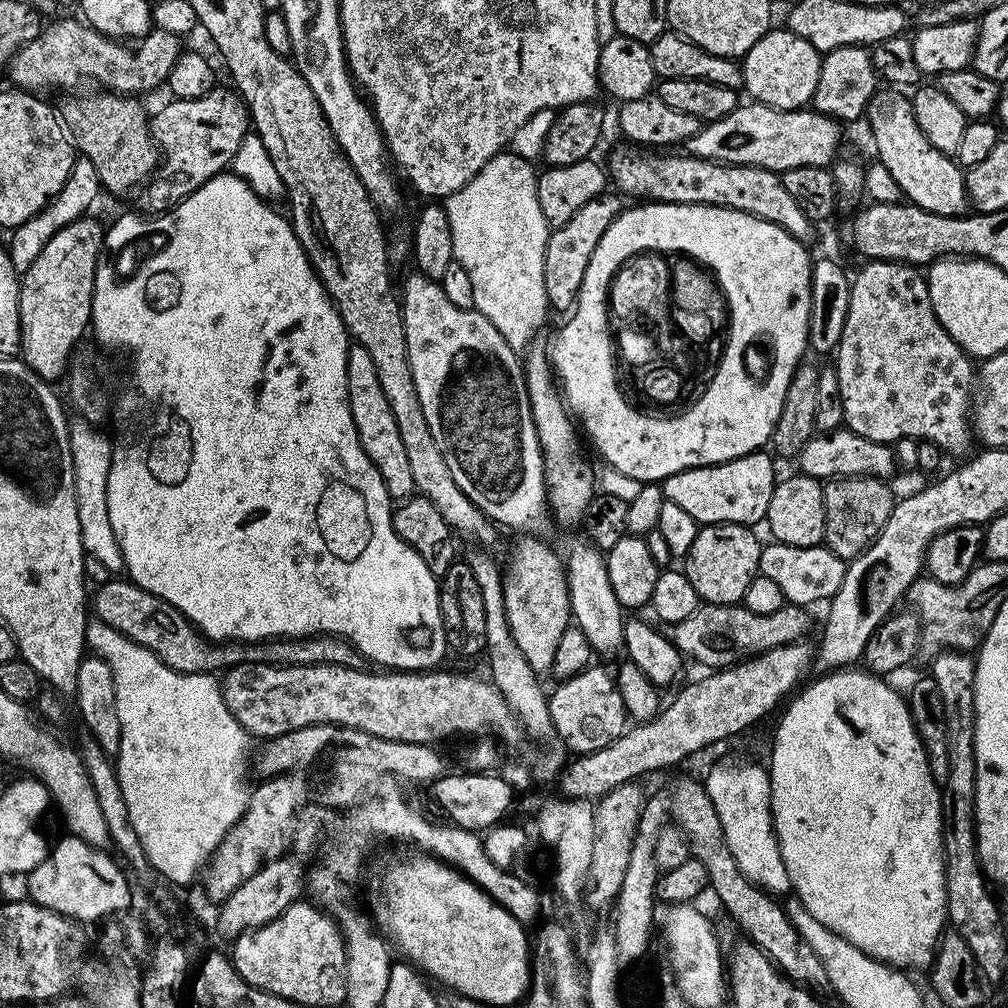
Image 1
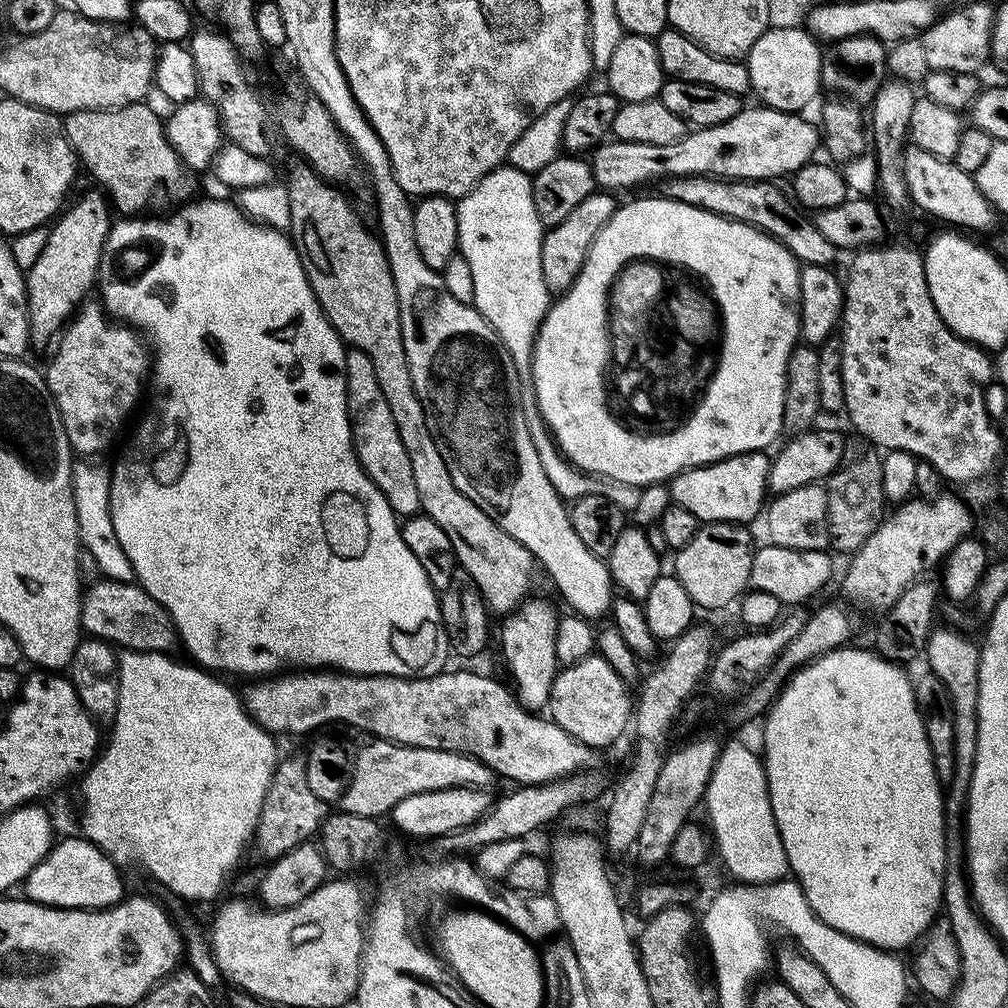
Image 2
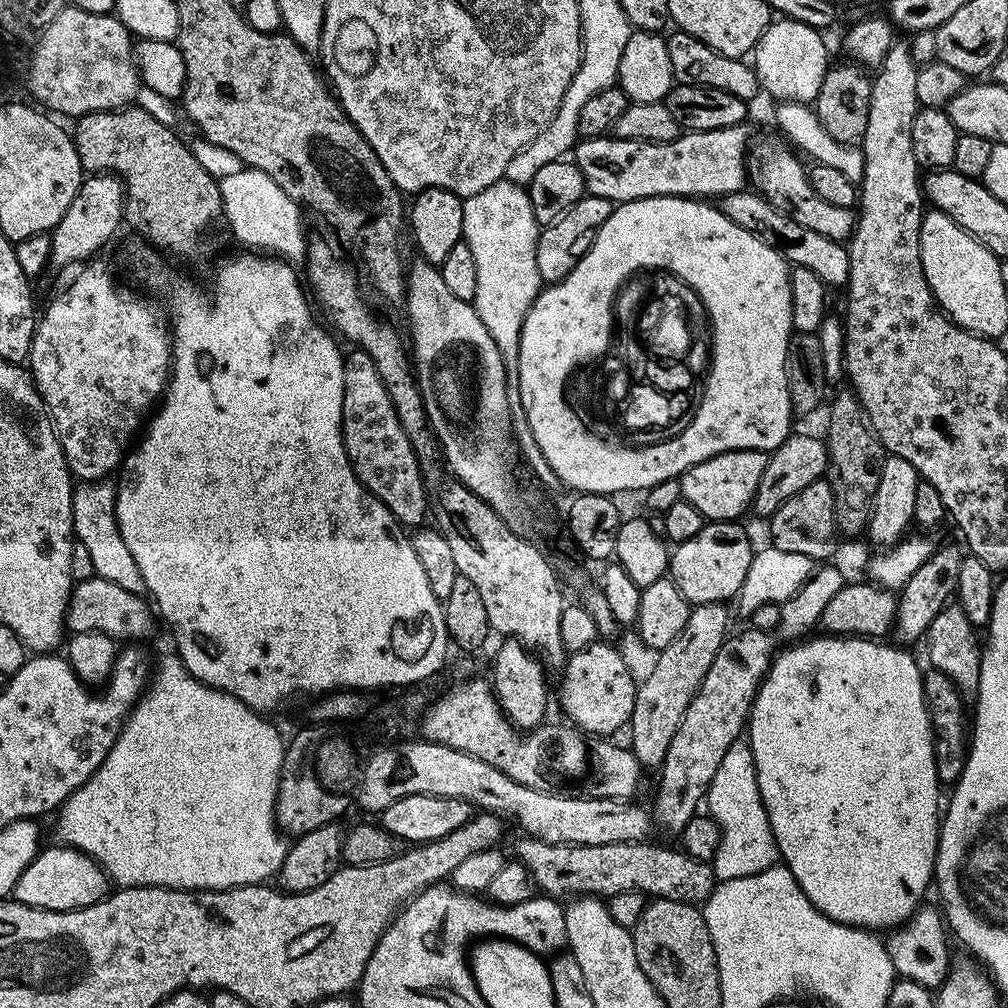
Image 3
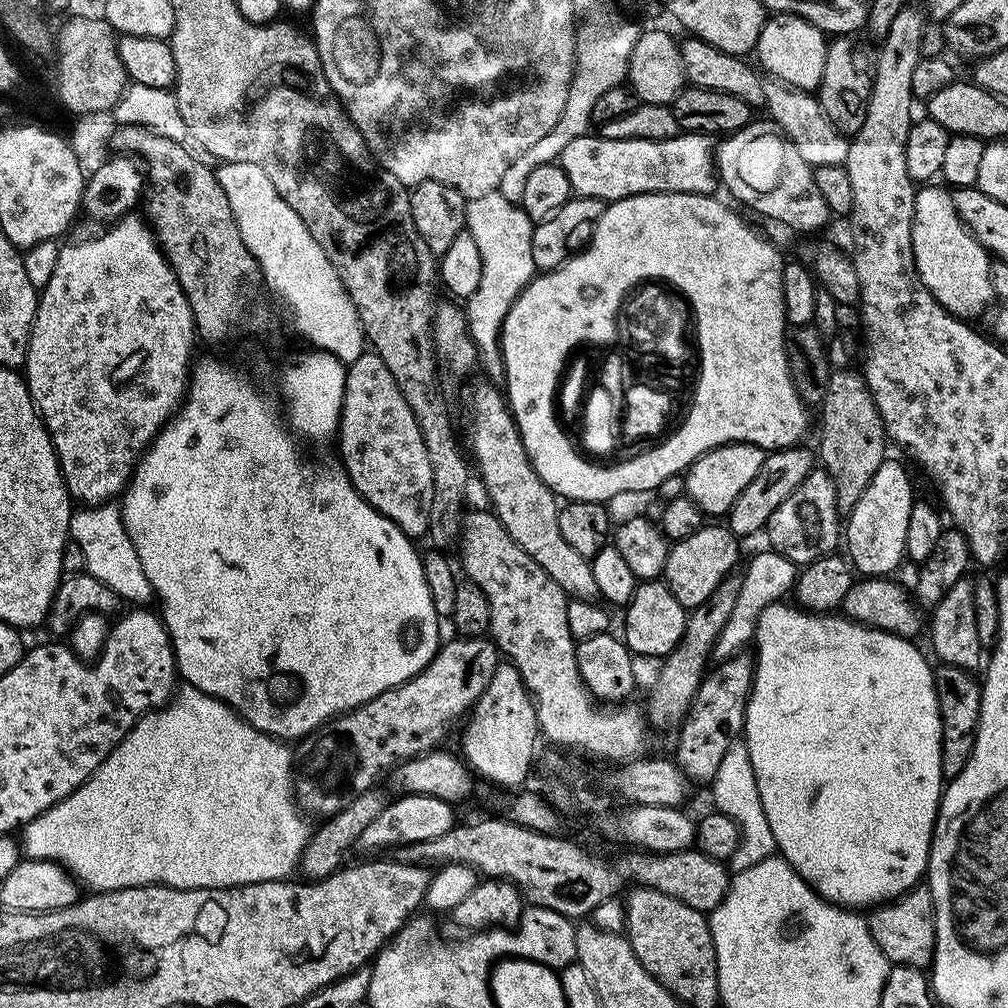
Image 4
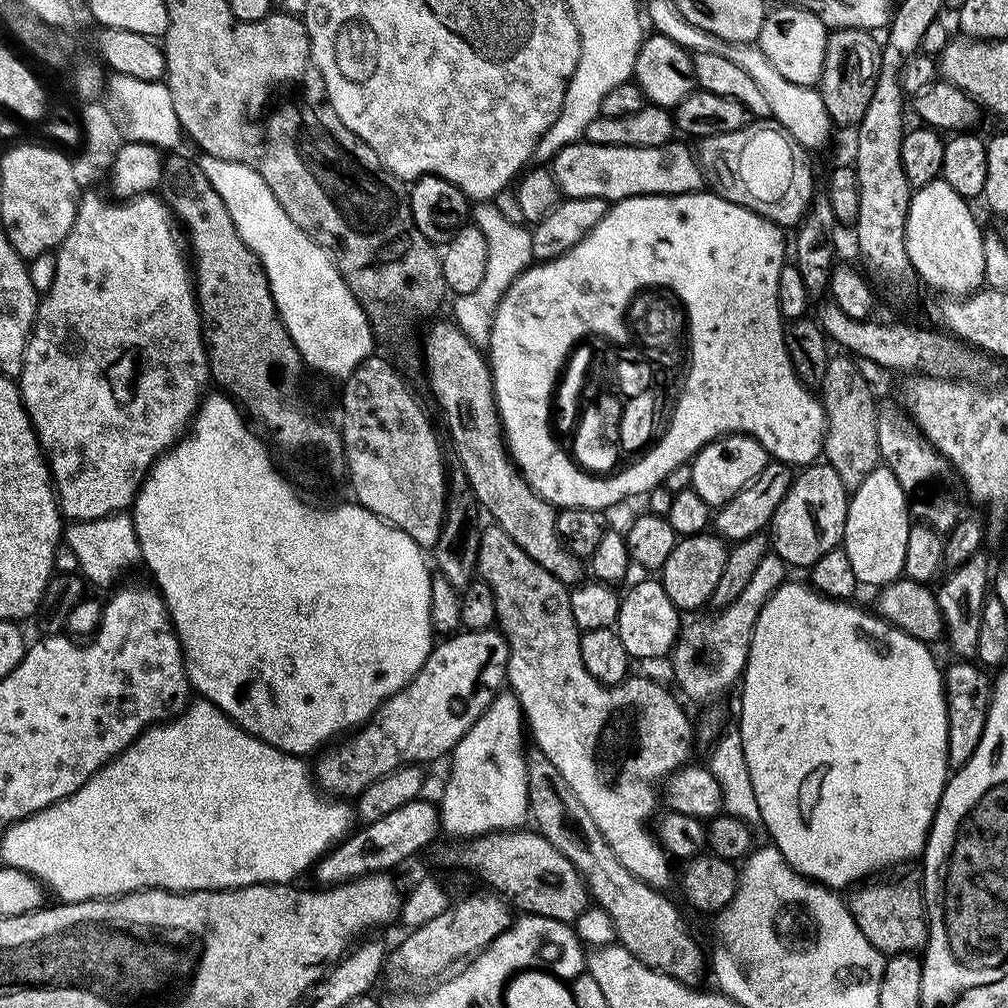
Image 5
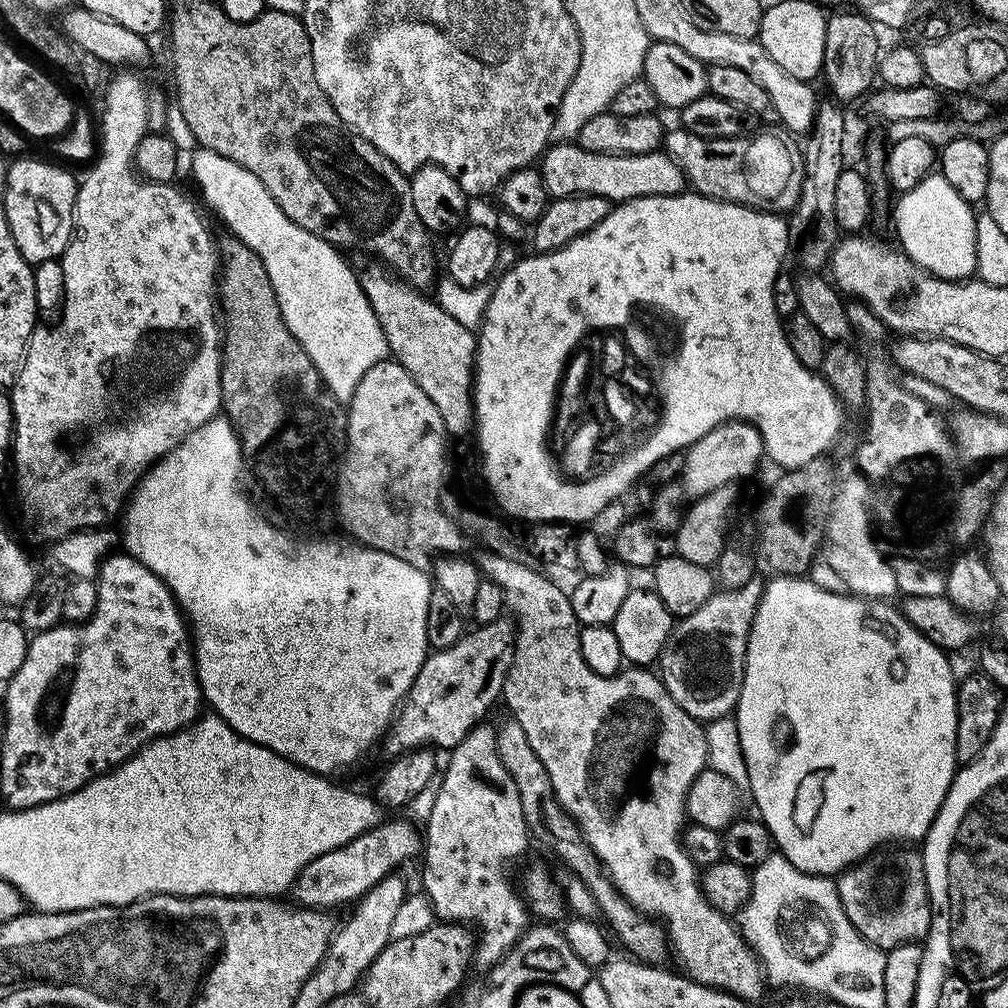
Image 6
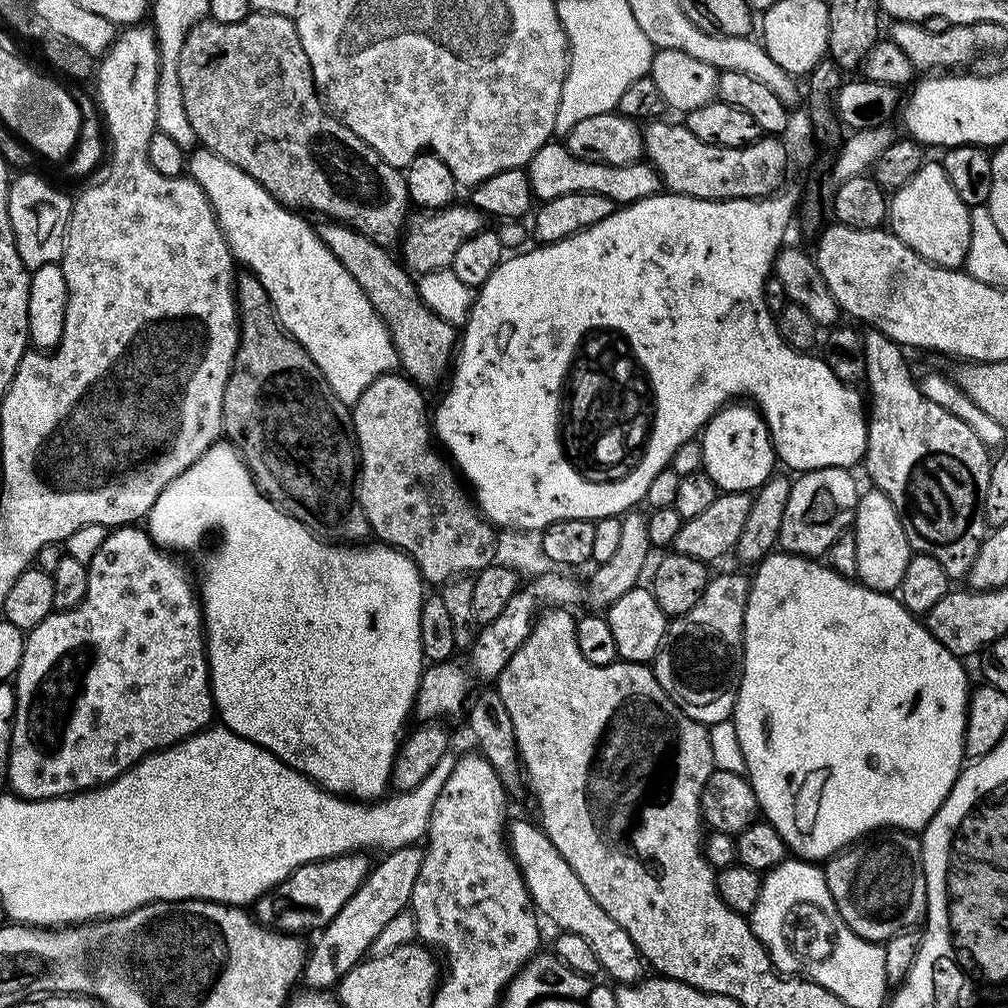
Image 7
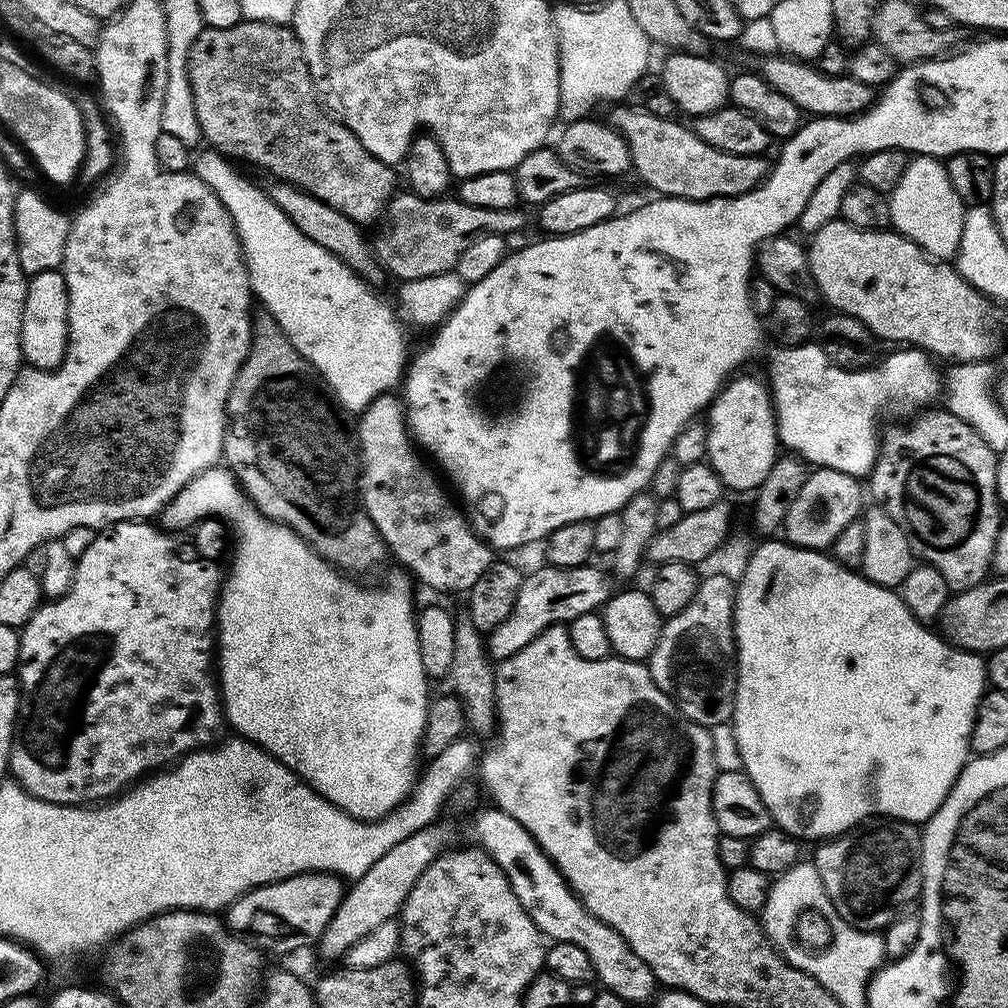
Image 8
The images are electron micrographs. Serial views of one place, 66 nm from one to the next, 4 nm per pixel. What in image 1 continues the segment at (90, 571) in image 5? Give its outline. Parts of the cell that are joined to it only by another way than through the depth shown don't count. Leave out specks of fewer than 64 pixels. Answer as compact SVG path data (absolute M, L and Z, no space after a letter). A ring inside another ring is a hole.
M84 422L73 423L68 437L74 466L74 494L78 502L78 526L82 534L84 551L91 559L93 556L108 571L108 574L123 573L125 566L122 546L118 546L118 538L114 538L114 526L110 526L110 506L106 506L106 482L110 482L113 441L107 440L100 430Z

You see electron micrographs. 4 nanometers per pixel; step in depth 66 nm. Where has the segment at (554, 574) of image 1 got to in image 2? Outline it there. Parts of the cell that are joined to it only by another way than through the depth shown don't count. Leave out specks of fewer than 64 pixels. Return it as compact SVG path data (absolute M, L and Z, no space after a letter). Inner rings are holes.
M529 598L515 612L505 615L503 620L504 625L500 628L500 650L504 654L504 664L508 667L509 674L512 675L510 684L514 689L515 698L529 712L539 713L548 707L550 686L558 671L556 655L554 654L554 638L558 630L558 612L552 609L552 604L548 600Z

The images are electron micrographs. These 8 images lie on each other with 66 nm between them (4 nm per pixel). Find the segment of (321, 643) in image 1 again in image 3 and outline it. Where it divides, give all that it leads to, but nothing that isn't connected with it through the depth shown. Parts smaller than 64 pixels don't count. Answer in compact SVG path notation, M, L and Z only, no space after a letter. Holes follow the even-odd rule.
M95 574L89 575L89 580L77 579L72 586L72 593L68 599L68 613L64 619L67 631L89 632L98 630L102 634L111 636L117 642L140 642L156 628L158 616L153 605L139 592L122 590L114 582L106 582L106 578Z

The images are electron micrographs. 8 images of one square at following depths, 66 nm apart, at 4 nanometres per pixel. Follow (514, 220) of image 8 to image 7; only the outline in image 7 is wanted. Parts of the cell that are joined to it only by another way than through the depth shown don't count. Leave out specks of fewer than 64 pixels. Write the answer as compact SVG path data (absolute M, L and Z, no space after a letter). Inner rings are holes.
M453 202L446 208L416 210L408 217L407 225L402 233L404 256L402 263L409 272L436 272L439 268L447 269L451 265L454 253L466 238L474 238L474 234L485 231L486 217L477 208L467 203Z

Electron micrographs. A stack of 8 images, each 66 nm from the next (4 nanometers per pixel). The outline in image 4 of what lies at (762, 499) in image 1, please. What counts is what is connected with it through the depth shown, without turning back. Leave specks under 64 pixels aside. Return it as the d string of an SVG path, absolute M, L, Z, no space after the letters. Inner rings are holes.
M723 444L711 448L691 464L683 473L684 490L687 496L703 510L705 517L720 518L728 513L730 506L738 502L738 494L754 482L758 470L762 470L762 462L766 455L765 449L753 444Z

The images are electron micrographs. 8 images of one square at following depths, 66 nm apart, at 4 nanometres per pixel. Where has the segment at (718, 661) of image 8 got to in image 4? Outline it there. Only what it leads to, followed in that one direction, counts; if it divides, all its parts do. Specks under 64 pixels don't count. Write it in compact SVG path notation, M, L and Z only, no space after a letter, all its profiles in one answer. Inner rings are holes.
M771 550L760 552L748 564L748 569L742 572L742 590L738 590L738 602L730 614L730 622L722 626L722 634L716 639L715 655L720 658L735 656L741 651L740 644L753 643L756 634L756 623L766 610L766 606L783 601L784 596L793 591L796 586L798 565L790 558Z

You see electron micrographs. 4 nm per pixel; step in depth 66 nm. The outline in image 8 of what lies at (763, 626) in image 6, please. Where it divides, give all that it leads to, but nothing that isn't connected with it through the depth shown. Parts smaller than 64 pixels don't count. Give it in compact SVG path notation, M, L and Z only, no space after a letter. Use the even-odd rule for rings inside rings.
M768 538L765 544L760 544L752 552L752 557L748 560L748 565L744 568L744 573L738 576L736 585L736 609L734 610L734 622L732 627L736 630L736 708L732 712L730 721L732 729L736 734L738 750L741 752L742 771L754 782L758 794L762 794L762 802L766 802L766 810L770 810L772 823L783 832L789 832L801 842L823 842L832 839L833 836L841 836L844 832L851 832L856 825L873 816L876 818L891 818L894 820L909 820L911 824L923 825L942 806L946 794L954 786L958 774L970 759L970 745L972 743L972 727L976 711L980 705L986 691L986 660L983 655L975 652L966 652L963 648L953 646L947 639L935 636L931 627L925 626L906 610L902 602L899 591L883 588L874 582L870 582L859 571L843 568L838 561L833 560L831 555L814 548L795 548L794 545L785 542L780 538Z

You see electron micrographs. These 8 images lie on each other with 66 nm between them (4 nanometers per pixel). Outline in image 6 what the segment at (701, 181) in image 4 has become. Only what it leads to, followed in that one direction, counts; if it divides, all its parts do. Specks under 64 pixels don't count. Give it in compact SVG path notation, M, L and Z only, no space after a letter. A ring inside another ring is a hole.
M565 142L552 144L538 167L553 200L594 194L613 202L623 202L643 196L679 196L686 188L682 170L663 150L650 154L594 154L592 150L580 147L579 143Z

